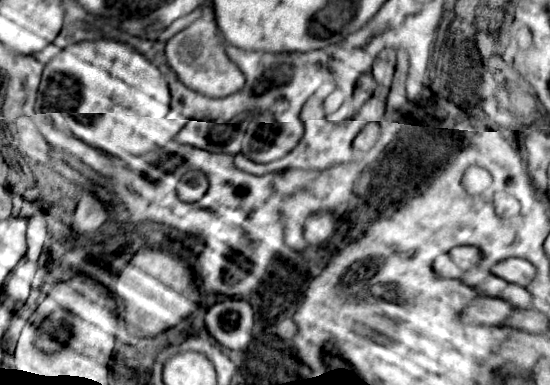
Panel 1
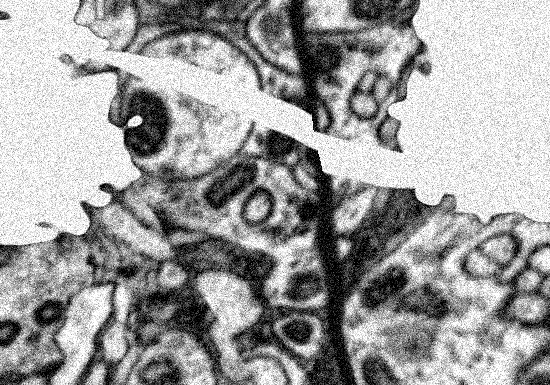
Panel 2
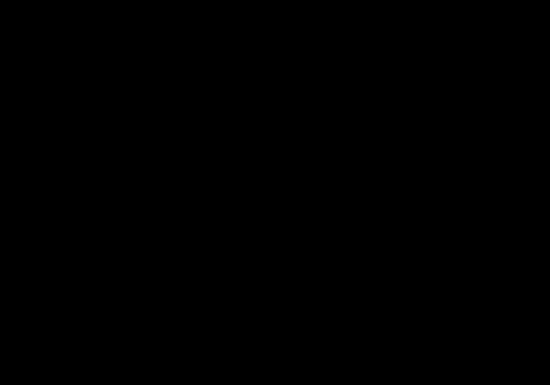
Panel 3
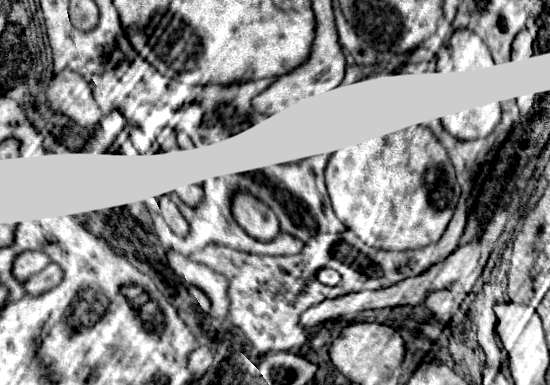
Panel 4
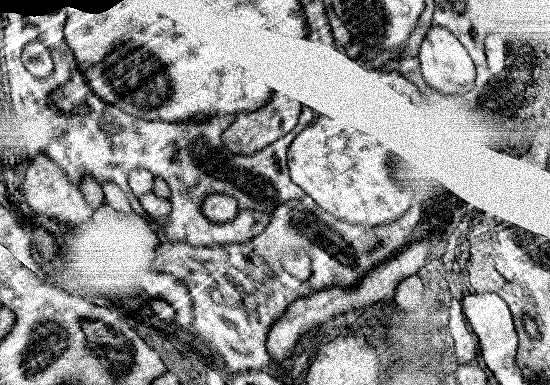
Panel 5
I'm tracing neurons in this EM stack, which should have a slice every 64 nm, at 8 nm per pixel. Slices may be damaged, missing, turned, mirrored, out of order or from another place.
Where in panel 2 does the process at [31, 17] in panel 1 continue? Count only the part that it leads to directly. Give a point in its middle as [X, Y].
[103, 26]

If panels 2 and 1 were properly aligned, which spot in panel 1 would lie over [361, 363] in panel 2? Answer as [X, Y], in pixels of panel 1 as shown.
[319, 347]

